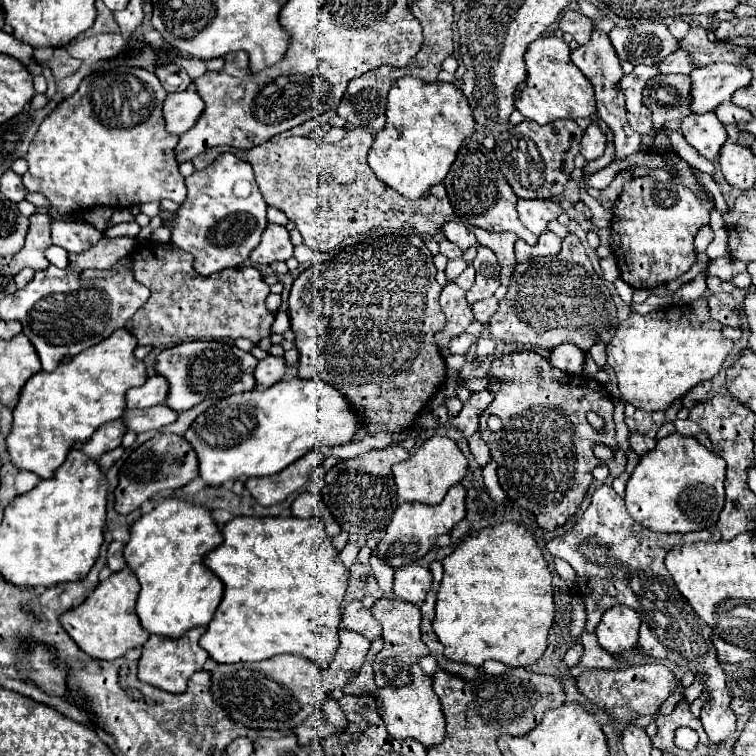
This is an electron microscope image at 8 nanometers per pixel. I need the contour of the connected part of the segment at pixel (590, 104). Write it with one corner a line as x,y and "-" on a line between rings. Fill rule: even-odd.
540,37
528,45
526,55
526,79
520,85
518,99
514,107
526,117
540,125
546,125
554,119
578,119
592,117
596,111
594,91
590,81
578,71
570,61
570,49
560,37

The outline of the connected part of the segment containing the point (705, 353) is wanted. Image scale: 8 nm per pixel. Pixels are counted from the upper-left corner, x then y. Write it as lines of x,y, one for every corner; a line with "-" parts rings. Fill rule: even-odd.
706,295
688,305
666,307
646,315
630,313
606,347
608,365
616,373
622,399
648,413
662,411
674,399
686,395
690,387
712,379
734,347
730,339
722,337
720,327
708,315

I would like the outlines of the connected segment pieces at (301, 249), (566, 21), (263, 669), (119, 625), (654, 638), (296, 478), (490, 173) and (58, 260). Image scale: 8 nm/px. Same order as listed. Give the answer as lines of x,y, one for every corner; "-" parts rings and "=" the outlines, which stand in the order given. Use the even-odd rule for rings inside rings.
298,245
298,247
294,247
294,257
298,259
298,263
308,263
308,261
312,261
314,259
314,255
316,255
316,251
314,249
310,249
308,245
=
566,9
562,13
562,19
558,21
558,27
560,27
560,31
570,33
574,37
574,41
580,45
580,43
586,43
590,39
590,31
594,25
592,25
592,19
584,17
582,13
=
340,629
338,637
340,647
328,669
320,669
314,661
298,655
276,655
258,663
216,663
210,671
210,693
232,721
248,729
294,729
322,709
322,701
330,691
352,683
364,663
370,641
348,629
=
124,567
122,571
112,573
106,581
102,581
86,597
84,603
62,613
60,623
86,655
94,659
104,659
104,661
118,659
128,649
142,647
150,637
146,635
146,631
142,631
142,625
134,615
136,597
138,597
138,579
134,579
134,573
128,571
128,567
=
600,485
592,493
591,500
590,507
582,513
578,523
564,535
550,539
546,545
546,549
552,555
569,563
578,577
586,575
586,581
576,581
588,615
586,631
594,633
604,609
610,609
618,603
638,611
642,619
640,627
642,633
638,639
640,651
654,655
658,659
674,661
694,673
702,671
708,675
706,689
710,691
710,701
704,703
700,719
710,741
714,745
724,743
736,733
736,715
730,709
732,697
726,691
724,671
716,659
716,649
710,639
712,631
706,623
702,623
702,619
698,619
698,615
694,615
694,609
676,589
672,575
664,569
664,557
670,551
670,547
692,541
718,541
720,539
718,529
702,529
688,535
654,533
638,525
630,517
624,505
624,497
620,497
610,485
-
616,499
620,499
620,503
-
584,533
586,533
585,541
=
312,449
304,457
296,459
296,463
290,463
280,473
270,477
248,479
244,485
260,505
276,505
284,501
290,493
294,493
298,487
302,487
308,481
312,469
322,461
324,461
322,451
=
466,139
462,143
462,147
456,155
456,161
452,163
452,167
444,179
444,187
446,187
448,199
454,207
454,213
462,215
462,219
466,219
466,223
476,225
476,227
486,227
488,231
512,231
530,245
534,245
538,241
538,237
534,233
530,233
526,227
522,227
518,213
516,213
518,197
514,195
512,187
508,185
506,177
502,175
496,155
490,149
486,149
484,143
480,143
476,139
=
52,244
47,250
45,255
49,263
58,268
65,268
68,265
68,252
57,245

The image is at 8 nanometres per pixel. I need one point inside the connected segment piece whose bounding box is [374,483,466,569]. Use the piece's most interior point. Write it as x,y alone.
414,528

